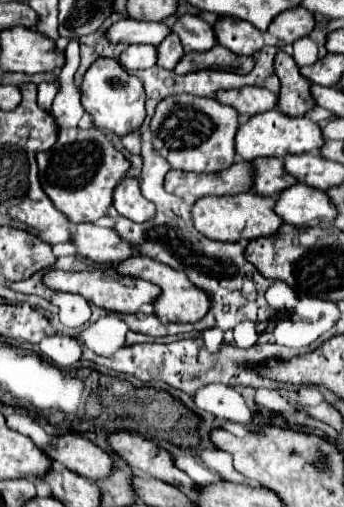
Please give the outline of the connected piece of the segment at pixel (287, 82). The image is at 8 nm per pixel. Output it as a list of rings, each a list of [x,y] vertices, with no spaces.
[[[278,52],[274,66],[276,66],[276,74],[282,82],[278,108],[288,116],[308,114],[316,106],[312,92],[310,92],[312,82],[308,82],[308,78],[302,78],[300,66],[294,62],[292,56],[288,56],[284,52]]]

